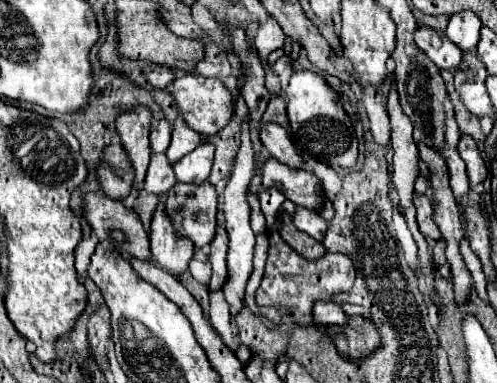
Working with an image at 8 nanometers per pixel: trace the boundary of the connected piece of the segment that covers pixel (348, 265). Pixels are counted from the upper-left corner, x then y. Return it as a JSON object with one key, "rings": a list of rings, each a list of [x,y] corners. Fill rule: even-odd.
{"rings":[[[277,225],[269,231],[269,257],[267,257],[267,265],[265,265],[265,275],[263,281],[257,289],[257,305],[273,305],[279,309],[287,309],[293,313],[295,321],[301,325],[309,325],[313,323],[311,317],[311,307],[317,299],[327,301],[331,299],[331,295],[341,293],[341,291],[349,291],[353,287],[355,281],[355,269],[353,263],[349,261],[349,257],[345,257],[343,253],[325,253],[323,257],[319,257],[319,261],[309,261],[301,255],[295,253],[295,249],[291,249],[281,235],[277,233]]]}

